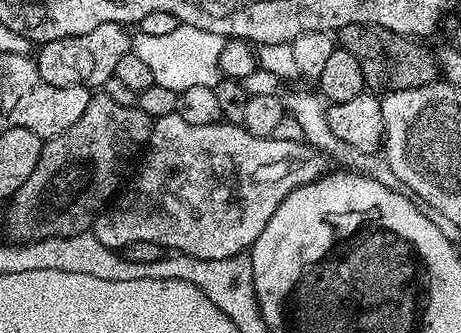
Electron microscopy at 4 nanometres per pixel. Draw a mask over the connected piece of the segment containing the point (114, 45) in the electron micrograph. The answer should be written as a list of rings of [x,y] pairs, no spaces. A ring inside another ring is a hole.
[[[105,23],[96,25],[88,33],[80,33],[72,37],[64,37],[56,41],[48,41],[37,48],[36,62],[40,77],[48,81],[48,85],[67,87],[88,87],[91,89],[105,88],[106,82],[114,78],[116,65],[124,53],[132,49],[132,35],[123,24]]]

